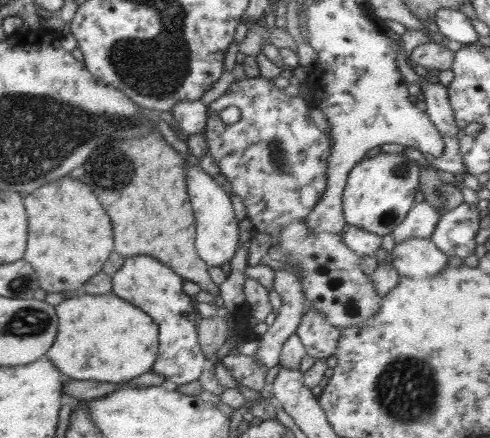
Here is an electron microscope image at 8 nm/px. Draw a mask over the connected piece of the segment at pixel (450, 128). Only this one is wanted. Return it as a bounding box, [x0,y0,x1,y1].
[419,77,464,138]

